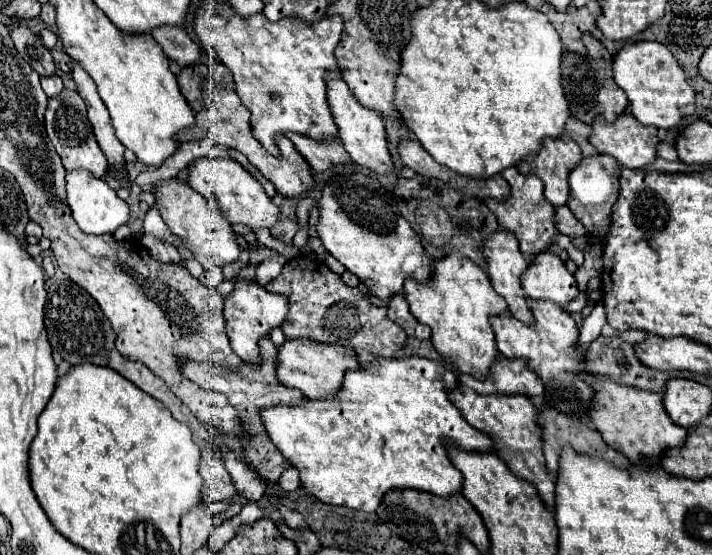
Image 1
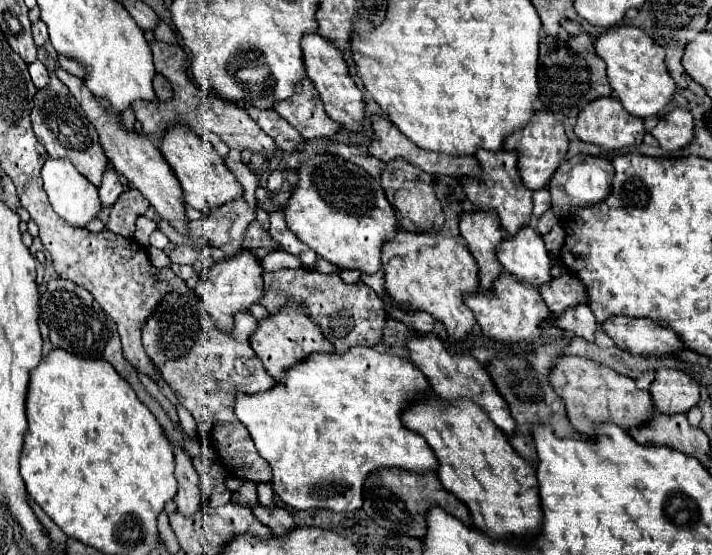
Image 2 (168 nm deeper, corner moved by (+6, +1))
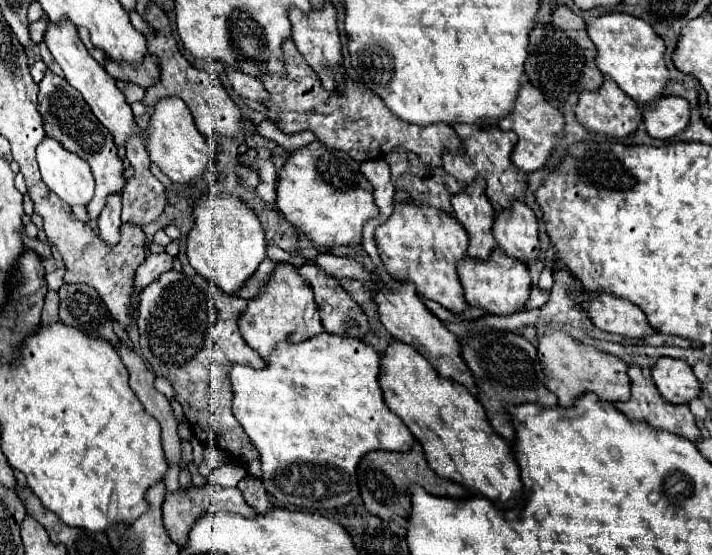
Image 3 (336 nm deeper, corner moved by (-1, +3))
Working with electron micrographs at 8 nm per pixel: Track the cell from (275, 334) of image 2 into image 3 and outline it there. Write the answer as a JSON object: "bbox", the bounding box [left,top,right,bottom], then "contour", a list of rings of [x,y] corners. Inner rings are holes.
{"bbox":[240,262,324,360],"contour":[[[282,262],[270,284],[258,294],[256,300],[250,300],[244,316],[240,316],[240,332],[244,340],[266,360],[274,348],[282,342],[298,344],[302,340],[308,340],[312,336],[318,336],[324,332],[322,320],[318,316],[318,304],[314,300],[314,292],[310,284],[294,270],[292,264]]]}

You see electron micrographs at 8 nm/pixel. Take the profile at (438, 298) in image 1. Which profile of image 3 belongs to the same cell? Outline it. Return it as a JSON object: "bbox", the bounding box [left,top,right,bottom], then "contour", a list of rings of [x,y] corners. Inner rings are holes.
{"bbox":[376,202,468,314],"contour":[[[394,202],[394,214],[376,228],[376,244],[394,282],[412,282],[416,292],[448,308],[452,314],[462,314],[466,304],[456,264],[468,258],[468,236],[464,226],[432,206]]]}

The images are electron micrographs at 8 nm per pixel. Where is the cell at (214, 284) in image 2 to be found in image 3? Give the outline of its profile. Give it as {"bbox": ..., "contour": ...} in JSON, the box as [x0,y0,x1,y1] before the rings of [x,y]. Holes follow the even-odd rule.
{"bbox":[188,192,266,294],"contour":[[[207,192],[194,200],[196,226],[188,232],[188,260],[192,268],[214,282],[224,294],[238,294],[266,258],[264,230],[256,214],[234,194]]]}

